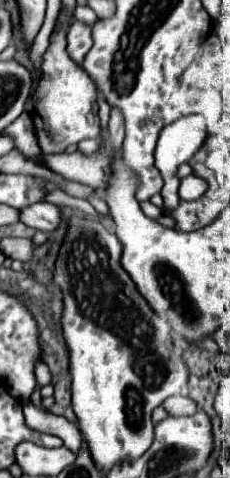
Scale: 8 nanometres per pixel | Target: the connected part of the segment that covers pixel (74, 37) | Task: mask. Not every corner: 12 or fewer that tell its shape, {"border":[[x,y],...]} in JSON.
{"border":[[73,22],[67,32],[67,52],[81,64],[93,46],[91,28]]}

